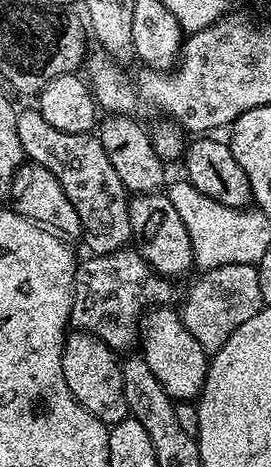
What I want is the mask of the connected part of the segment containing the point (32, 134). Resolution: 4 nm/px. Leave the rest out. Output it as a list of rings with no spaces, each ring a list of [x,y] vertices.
[[[37,108],[20,109],[17,113],[17,136],[21,139],[21,148],[30,161],[41,164],[57,176],[69,204],[77,208],[83,225],[82,245],[88,246],[92,255],[111,254],[122,250],[132,241],[129,224],[129,192],[121,184],[121,176],[109,164],[105,148],[101,148],[94,133],[74,134],[61,132],[51,124],[45,124],[45,118]]]

